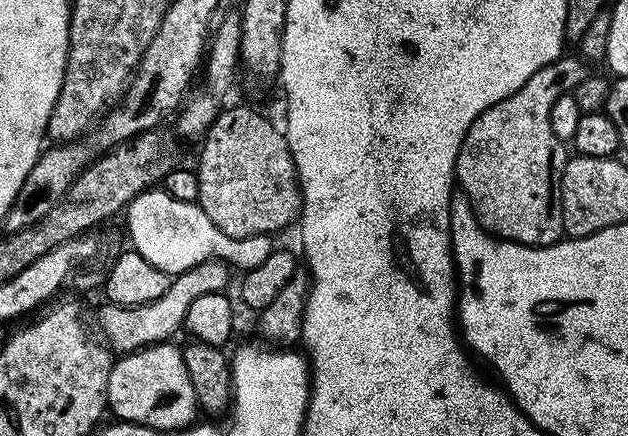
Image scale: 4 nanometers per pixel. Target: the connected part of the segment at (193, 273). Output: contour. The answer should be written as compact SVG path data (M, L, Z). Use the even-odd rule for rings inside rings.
M217 259L206 260L202 264L194 265L193 268L173 278L170 289L158 301L150 301L141 307L114 307L104 305L100 311L100 327L104 330L103 338L109 348L116 353L136 351L140 347L147 347L150 343L163 343L173 338L172 334L183 328L184 318L190 309L190 304L197 297L206 293L227 292L228 273L230 267Z

